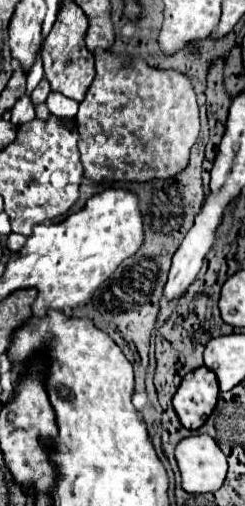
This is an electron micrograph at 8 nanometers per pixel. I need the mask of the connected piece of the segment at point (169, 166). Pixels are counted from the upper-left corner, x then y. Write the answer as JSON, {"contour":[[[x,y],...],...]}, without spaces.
{"contour":[[[98,51],[96,55],[96,77],[92,81],[92,85],[86,91],[84,101],[80,103],[78,109],[78,133],[80,133],[80,159],[84,165],[84,175],[94,179],[96,183],[100,183],[102,179],[108,181],[150,181],[150,179],[168,179],[174,177],[176,173],[180,173],[186,165],[188,165],[188,155],[190,155],[190,147],[196,143],[198,139],[198,131],[200,131],[200,121],[198,121],[198,103],[196,103],[196,95],[192,91],[192,85],[188,81],[188,77],[180,71],[164,71],[164,69],[154,69],[150,65],[146,65],[144,61],[138,59],[122,59],[122,57],[114,57],[110,53]]]}

